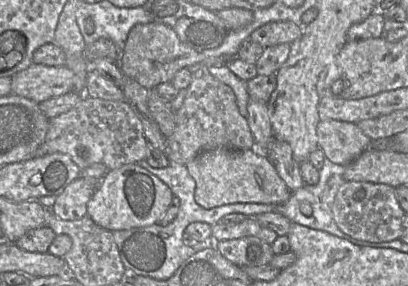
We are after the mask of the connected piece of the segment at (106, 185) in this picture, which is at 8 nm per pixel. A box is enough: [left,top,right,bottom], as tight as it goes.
[87,163,172,230]

